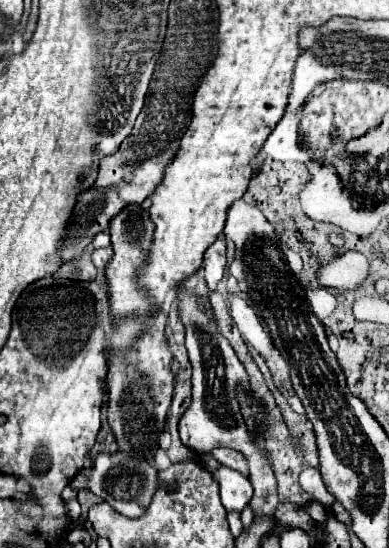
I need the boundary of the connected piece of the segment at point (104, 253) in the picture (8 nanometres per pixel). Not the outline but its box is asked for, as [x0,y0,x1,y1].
[92,248,112,276]

